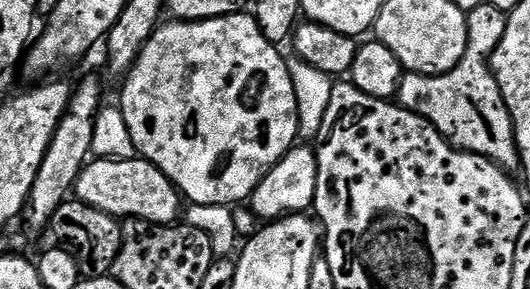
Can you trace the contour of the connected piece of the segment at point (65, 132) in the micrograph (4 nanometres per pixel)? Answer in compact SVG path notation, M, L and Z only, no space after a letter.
M88 77L75 88L72 102L68 105L68 112L60 121L52 145L48 148L46 159L38 171L38 179L34 179L34 187L28 196L26 206L26 218L32 229L47 230L52 223L54 211L63 201L69 200L70 194L75 190L76 181L80 178L80 172L84 170L92 151L92 140L94 139L94 125L96 117L100 114L104 89L96 77Z

